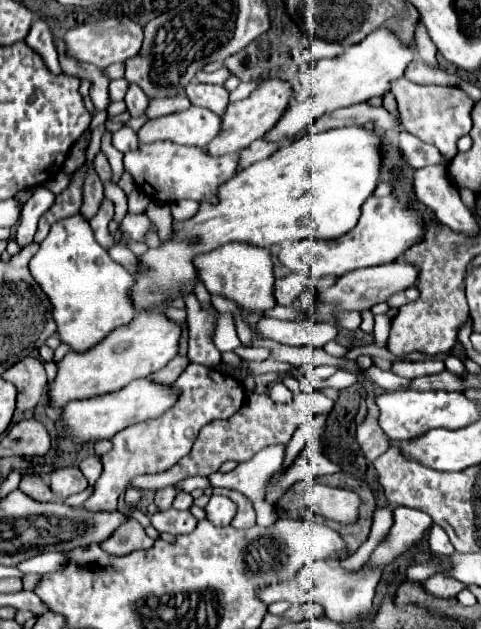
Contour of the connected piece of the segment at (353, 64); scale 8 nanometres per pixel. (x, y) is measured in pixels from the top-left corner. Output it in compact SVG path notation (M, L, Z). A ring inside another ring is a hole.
M378 28L360 44L348 46L342 56L332 60L318 60L310 72L300 72L292 80L292 102L288 104L288 110L282 114L280 122L276 122L276 126L268 134L264 134L264 138L268 138L268 142L290 142L304 138L304 134L310 132L312 120L338 108L366 102L372 96L382 96L390 90L390 82L404 74L412 58L414 50L410 46L400 42L398 36L390 30Z

